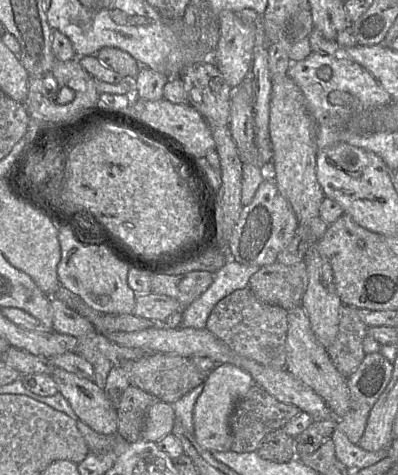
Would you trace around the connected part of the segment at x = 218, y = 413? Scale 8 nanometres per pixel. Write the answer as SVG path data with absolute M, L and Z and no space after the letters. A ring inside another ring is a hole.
M218 364L205 380L205 387L194 407L194 435L197 443L204 449L214 452L231 450L232 437L229 418L236 402L247 394L256 384L245 370L232 364Z

